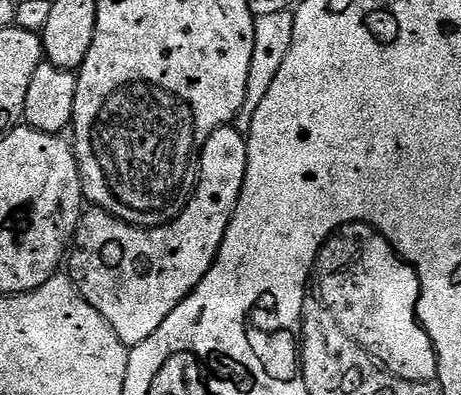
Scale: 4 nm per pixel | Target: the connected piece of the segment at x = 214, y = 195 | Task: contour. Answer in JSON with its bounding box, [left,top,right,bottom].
[67,125,248,348]

